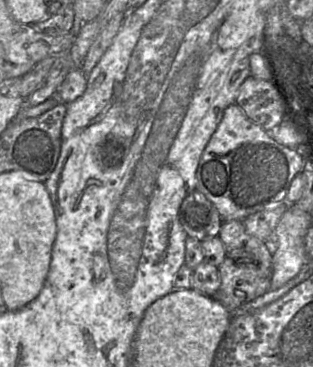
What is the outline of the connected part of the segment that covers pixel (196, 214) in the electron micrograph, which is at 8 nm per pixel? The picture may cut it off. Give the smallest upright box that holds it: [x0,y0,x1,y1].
[179,189,223,241]

